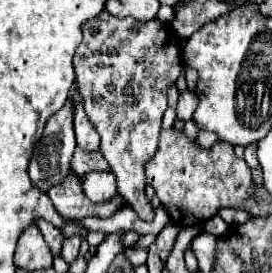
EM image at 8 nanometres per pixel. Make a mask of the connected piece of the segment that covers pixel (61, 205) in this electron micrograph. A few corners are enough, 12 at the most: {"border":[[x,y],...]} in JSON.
{"border":[[69,173],[47,191],[55,211],[67,219],[111,217],[125,204],[121,195],[91,203]]}

